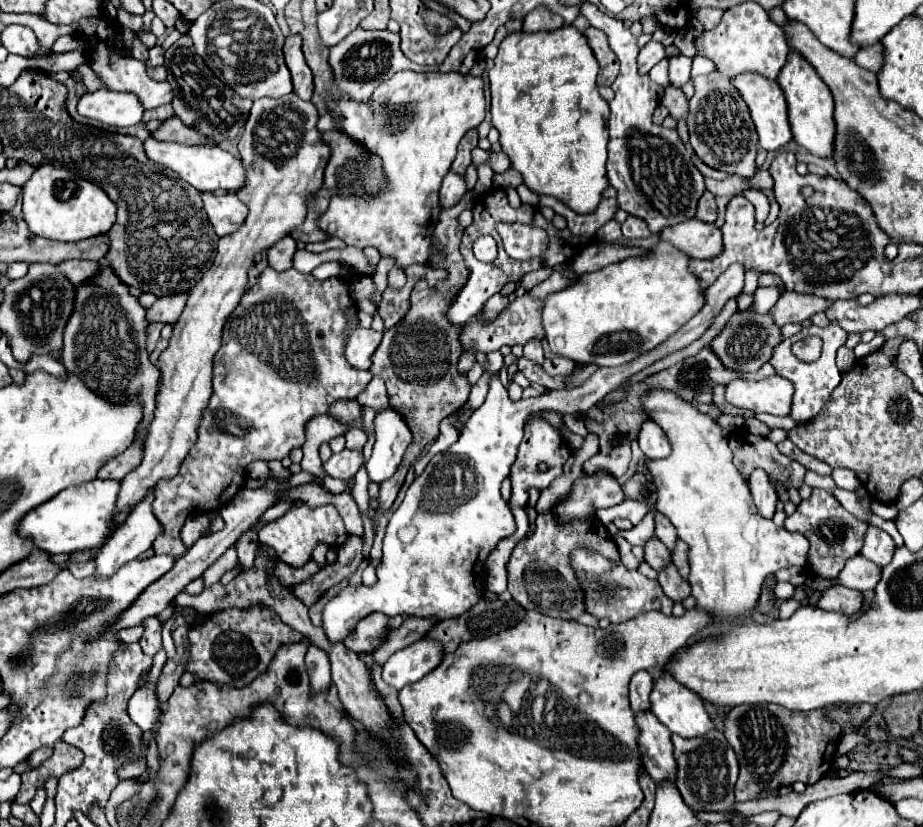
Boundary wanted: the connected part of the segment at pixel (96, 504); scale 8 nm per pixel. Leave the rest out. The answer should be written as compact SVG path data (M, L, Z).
M91 480L83 486L71 486L63 492L59 492L49 502L37 506L37 510L31 510L19 524L21 536L31 536L35 546L49 552L49 554L73 554L77 550L87 548L99 548L107 538L113 536L113 532L125 522L125 518L131 514L131 506L117 510L117 494L119 494L121 482L117 480Z

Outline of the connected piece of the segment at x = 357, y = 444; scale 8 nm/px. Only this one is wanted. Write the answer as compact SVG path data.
M349 430L345 434L345 440L347 440L347 450L359 450L363 444L365 444L365 434L361 434L361 430Z

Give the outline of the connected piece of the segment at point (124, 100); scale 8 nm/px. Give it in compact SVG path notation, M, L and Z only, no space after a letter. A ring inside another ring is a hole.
M97 90L83 94L77 106L81 116L95 118L109 126L135 126L141 122L145 108L135 94Z

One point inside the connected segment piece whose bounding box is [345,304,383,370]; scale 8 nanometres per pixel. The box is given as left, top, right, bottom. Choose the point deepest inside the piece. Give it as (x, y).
(361, 343)

